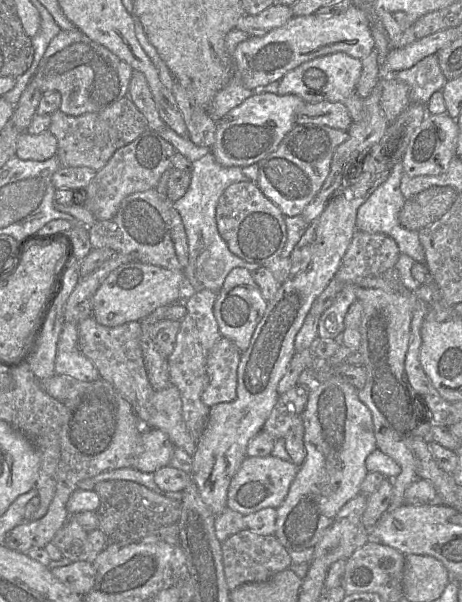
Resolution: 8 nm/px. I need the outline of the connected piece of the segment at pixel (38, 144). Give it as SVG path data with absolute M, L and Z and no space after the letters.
M49 131L38 135L23 132L19 135L16 156L21 160L45 161L57 155L56 137Z

